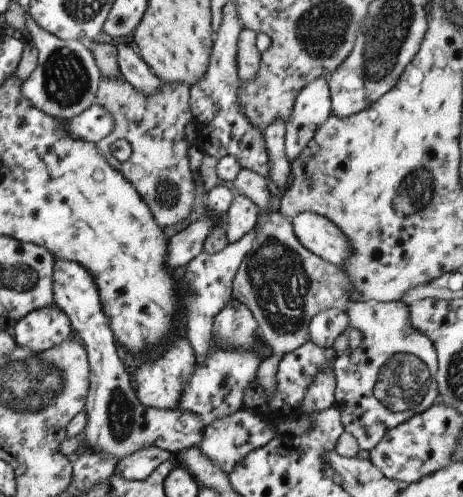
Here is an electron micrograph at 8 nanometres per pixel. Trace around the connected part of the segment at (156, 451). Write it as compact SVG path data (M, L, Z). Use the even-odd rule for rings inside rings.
M148 446L137 450L130 456L125 456L116 464L114 474L120 474L131 481L143 481L148 478L163 463L169 459L169 452L160 450L157 446Z

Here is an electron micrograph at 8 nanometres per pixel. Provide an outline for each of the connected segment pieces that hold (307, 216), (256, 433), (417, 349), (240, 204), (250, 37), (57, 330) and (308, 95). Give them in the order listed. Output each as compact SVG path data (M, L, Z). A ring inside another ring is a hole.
M301 212L293 218L292 223L296 238L322 260L340 267L352 256L348 238L325 216Z
M240 409L238 412L234 412L232 416L218 418L216 422L212 422L212 426L205 428L203 438L198 446L202 450L202 454L214 462L214 466L218 466L226 474L230 474L232 468L238 462L242 462L242 458L246 458L246 454L266 446L276 435L274 425L262 420L252 412Z
M351 302L346 309L350 329L362 334L358 348L337 355L332 366L336 377L334 392L335 407L339 409L344 430L356 438L360 449L371 451L392 428L406 422L415 414L428 410L438 401L437 372L439 362L437 350L426 334L416 330L410 322L409 305L394 302Z
M235 194L226 214L228 245L240 240L255 227L258 214L259 208L255 202L252 202L248 196Z
M244 28L238 38L237 65L241 82L250 82L260 68L261 52L257 49L257 33Z
M56 303L33 310L13 326L17 346L29 348L34 354L43 353L68 339L72 325L65 312Z
M317 78L304 86L296 97L290 120L285 126L285 148L288 162L302 154L316 130L332 114L330 87L327 78Z

